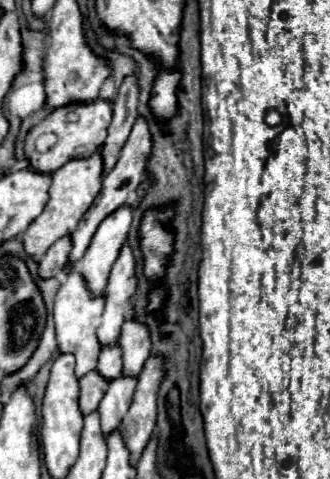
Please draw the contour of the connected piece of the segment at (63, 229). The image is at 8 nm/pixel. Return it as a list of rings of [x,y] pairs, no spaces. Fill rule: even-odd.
[[[97,152],[85,160],[71,160],[63,168],[53,172],[49,186],[49,200],[45,204],[43,214],[27,228],[27,232],[21,234],[23,248],[35,262],[39,262],[45,256],[51,244],[55,244],[59,238],[71,234],[77,228],[79,220],[83,218],[83,214],[89,210],[91,202],[99,194],[103,182],[101,170],[103,170],[103,160],[101,160],[101,152]]]

